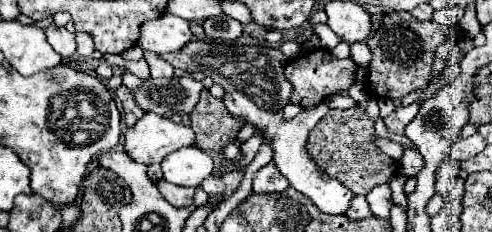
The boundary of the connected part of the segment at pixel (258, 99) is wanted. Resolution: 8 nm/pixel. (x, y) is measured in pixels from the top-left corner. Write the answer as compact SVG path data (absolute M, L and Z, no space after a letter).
M193 40L187 46L183 46L179 52L165 54L165 60L169 60L175 68L183 70L201 70L203 74L211 76L213 82L219 82L225 88L223 102L229 108L231 114L245 118L247 122L253 122L257 128L265 130L265 140L273 140L273 160L279 168L279 172L289 180L289 184L311 198L311 202L327 214L345 214L351 206L353 192L345 188L341 182L329 178L323 174L317 164L309 158L305 150L307 134L309 130L329 112L331 108L323 102L319 106L311 106L303 110L293 120L283 120L283 106L289 104L291 96L291 84L283 78L283 68L287 64L287 58L277 50L269 46L243 46L243 44L207 44L201 40Z

